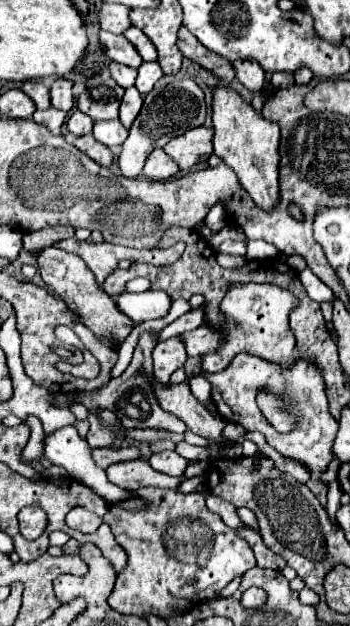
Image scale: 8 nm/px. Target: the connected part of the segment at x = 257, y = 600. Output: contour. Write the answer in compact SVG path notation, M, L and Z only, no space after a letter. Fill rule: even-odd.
M251 587L242 595L242 605L245 609L260 609L266 603L266 592L261 588Z

